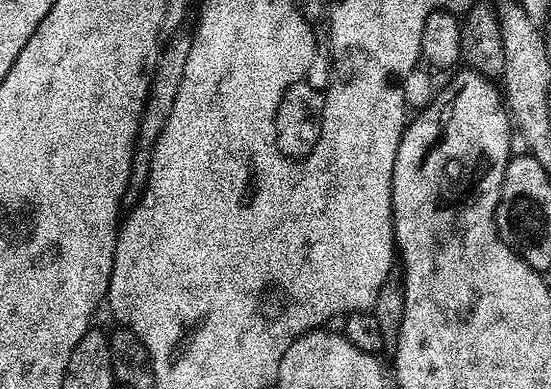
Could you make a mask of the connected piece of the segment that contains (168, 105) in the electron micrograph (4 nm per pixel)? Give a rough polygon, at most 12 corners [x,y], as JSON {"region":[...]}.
{"region":[[191,36],[164,46],[152,73],[122,202],[136,208],[152,149],[174,111]]}

